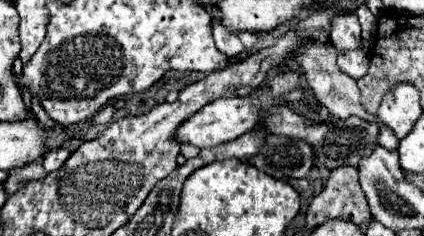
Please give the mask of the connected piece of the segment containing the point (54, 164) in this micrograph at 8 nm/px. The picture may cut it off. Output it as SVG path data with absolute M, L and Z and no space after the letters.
M66 147L52 149L52 153L46 153L46 155L44 155L44 161L42 161L46 173L52 173L52 171L60 169L60 167L64 165L64 161L68 159L68 155L70 155L70 149L66 149Z

